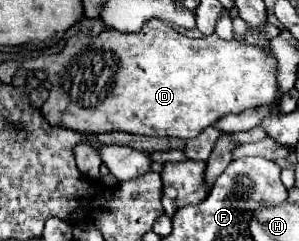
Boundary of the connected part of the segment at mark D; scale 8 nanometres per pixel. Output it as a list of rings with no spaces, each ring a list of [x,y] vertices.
[[[151,19],[147,21],[147,25],[139,31],[139,33],[121,33],[115,29],[105,29],[99,35],[87,35],[87,33],[75,33],[65,47],[59,53],[53,55],[39,55],[39,57],[29,57],[21,61],[21,67],[27,71],[43,71],[47,75],[47,81],[51,85],[49,89],[49,99],[43,103],[41,113],[43,117],[49,121],[49,125],[55,127],[63,127],[63,129],[73,129],[79,133],[103,133],[103,131],[127,131],[127,133],[137,133],[137,135],[151,135],[151,137],[179,137],[179,139],[191,139],[197,137],[205,127],[213,125],[219,117],[227,115],[227,113],[243,113],[245,109],[251,107],[269,107],[273,109],[277,103],[277,93],[279,93],[279,85],[277,85],[277,59],[273,53],[267,51],[267,47],[259,47],[259,45],[251,45],[245,39],[221,39],[217,33],[213,35],[205,35],[201,39],[191,39],[185,37],[181,33],[177,33],[175,29],[171,29],[165,21],[159,19]]]

